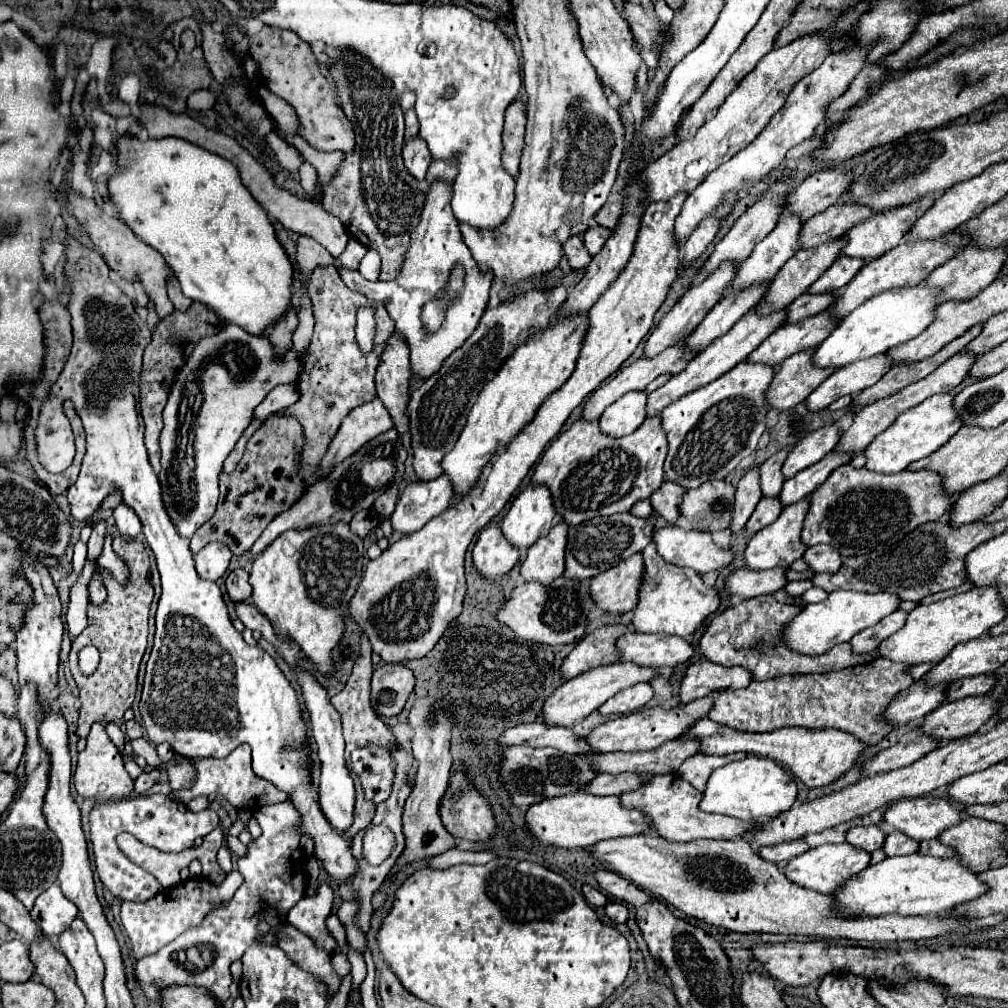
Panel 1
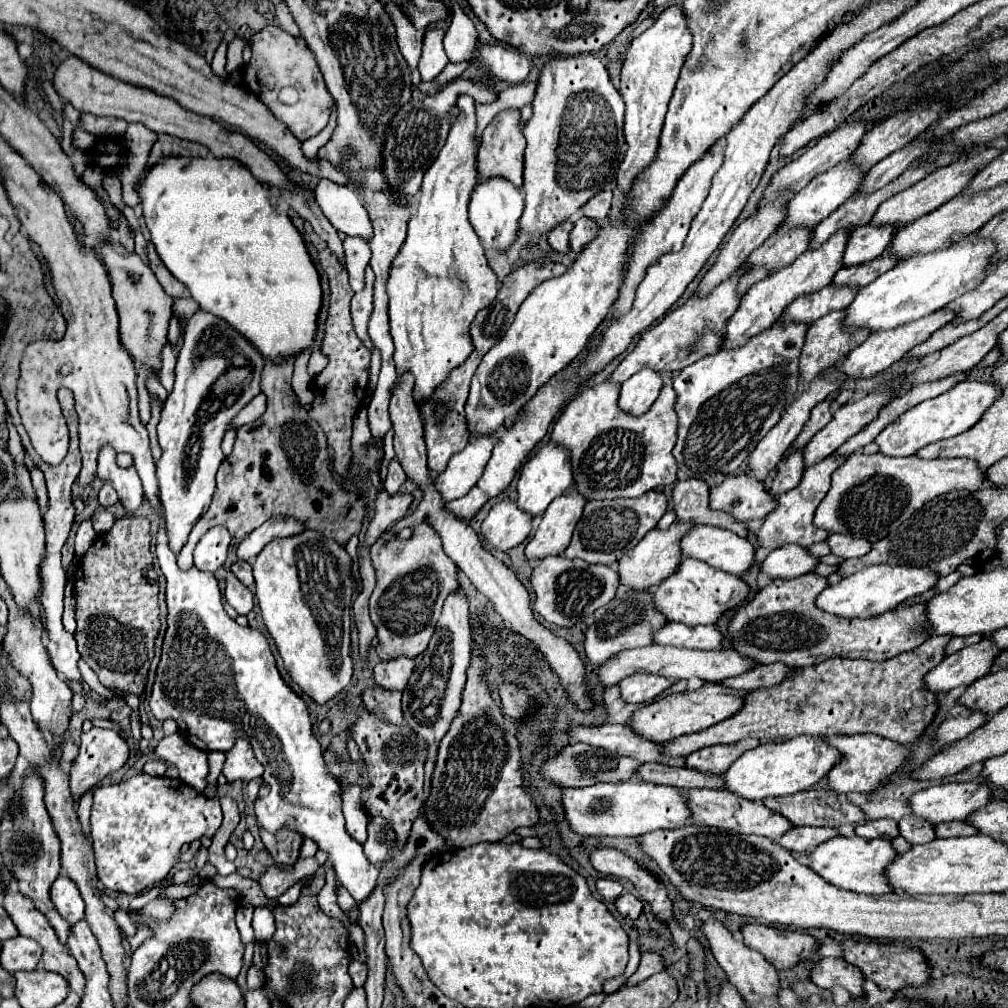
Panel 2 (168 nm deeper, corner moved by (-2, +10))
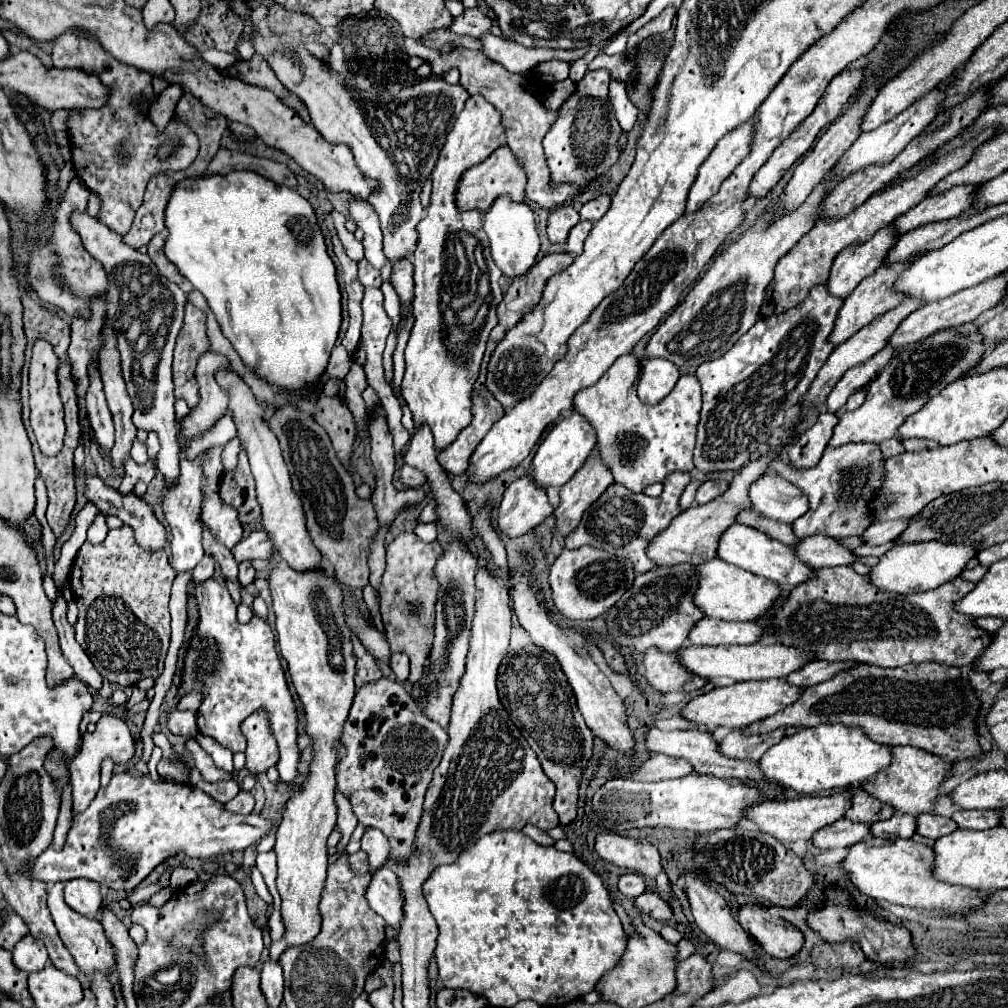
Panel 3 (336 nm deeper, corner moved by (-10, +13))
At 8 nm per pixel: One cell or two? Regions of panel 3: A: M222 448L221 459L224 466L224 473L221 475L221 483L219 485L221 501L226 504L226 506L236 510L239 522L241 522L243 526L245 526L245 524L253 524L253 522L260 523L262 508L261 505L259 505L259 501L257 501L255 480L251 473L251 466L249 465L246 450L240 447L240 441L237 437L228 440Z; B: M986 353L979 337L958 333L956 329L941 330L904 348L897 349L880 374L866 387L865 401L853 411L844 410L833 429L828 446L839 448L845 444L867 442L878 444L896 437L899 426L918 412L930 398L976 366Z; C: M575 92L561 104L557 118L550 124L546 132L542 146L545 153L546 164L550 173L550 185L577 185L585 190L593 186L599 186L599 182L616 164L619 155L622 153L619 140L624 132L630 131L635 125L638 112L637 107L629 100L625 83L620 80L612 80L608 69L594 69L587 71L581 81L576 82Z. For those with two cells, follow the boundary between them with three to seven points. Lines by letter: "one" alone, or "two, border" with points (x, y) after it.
A: two, border (240, 447), (236, 465), (230, 471), (224, 472)
B: one
C: two, border (612, 80), (608, 84), (609, 102), (614, 110), (618, 124), (624, 131)

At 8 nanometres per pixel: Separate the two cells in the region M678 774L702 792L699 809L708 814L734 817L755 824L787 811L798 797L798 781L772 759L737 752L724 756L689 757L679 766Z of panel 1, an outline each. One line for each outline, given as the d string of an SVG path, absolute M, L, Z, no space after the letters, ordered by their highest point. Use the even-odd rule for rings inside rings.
M744 752L724 756L700 755L698 753L683 761L681 766L679 766L678 774L684 781L691 783L695 789L702 792L705 789L707 779L709 779L711 773L714 773L718 768L723 768L723 765L745 759L745 757L747 757L747 754Z
M747 754L745 759L723 765L711 773L702 791L699 809L708 814L734 817L755 824L787 811L798 797L798 781L772 759Z

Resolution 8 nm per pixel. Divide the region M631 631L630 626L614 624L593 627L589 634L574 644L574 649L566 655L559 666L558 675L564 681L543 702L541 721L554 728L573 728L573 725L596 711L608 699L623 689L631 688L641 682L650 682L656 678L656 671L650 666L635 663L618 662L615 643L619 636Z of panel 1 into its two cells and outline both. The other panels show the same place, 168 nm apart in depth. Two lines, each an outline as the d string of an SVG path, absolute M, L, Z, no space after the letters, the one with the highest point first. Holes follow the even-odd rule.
M614 624L593 627L589 634L574 644L574 649L566 655L559 666L558 675L565 682L579 674L600 666L618 662L615 643L619 636L631 631L630 626Z
M616 662L590 669L563 682L553 690L552 694L549 694L541 708L541 721L554 728L573 728L573 725L596 711L619 691L641 682L650 682L656 678L656 675L656 671L650 666L639 666L629 662Z

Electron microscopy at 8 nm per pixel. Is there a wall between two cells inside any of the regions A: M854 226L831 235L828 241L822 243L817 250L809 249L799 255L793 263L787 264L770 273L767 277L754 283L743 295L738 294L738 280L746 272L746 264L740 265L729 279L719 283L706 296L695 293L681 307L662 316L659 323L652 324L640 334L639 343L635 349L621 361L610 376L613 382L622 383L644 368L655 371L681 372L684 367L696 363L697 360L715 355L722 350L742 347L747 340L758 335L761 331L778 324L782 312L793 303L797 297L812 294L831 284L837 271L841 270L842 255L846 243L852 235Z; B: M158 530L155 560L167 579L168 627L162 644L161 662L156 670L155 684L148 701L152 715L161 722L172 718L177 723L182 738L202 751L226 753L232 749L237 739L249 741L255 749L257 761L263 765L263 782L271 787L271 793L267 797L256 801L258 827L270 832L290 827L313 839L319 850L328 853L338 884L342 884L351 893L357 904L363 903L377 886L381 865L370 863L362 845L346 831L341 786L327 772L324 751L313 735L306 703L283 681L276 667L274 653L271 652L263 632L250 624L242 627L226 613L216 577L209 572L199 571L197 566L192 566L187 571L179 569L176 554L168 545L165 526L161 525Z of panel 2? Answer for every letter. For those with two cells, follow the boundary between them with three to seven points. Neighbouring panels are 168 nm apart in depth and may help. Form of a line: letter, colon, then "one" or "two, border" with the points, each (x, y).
A: two, border (743, 295), (736, 310), (725, 324), (722, 349)
B: one

